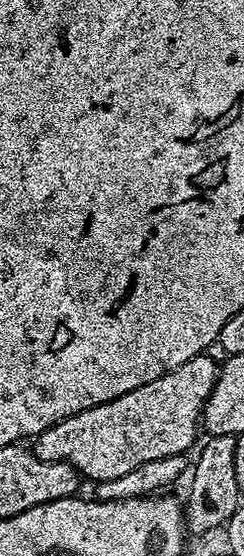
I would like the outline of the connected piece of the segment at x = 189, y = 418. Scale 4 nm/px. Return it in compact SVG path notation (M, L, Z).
M206 353L191 357L191 361L183 361L179 369L147 381L147 385L139 385L139 389L115 397L115 401L83 409L83 413L59 421L32 440L33 455L39 457L39 461L71 465L86 480L97 483L123 477L123 473L131 473L139 469L139 465L147 465L147 461L185 455L188 447L198 442L197 427L199 431L205 406L217 384L219 363L211 356Z

